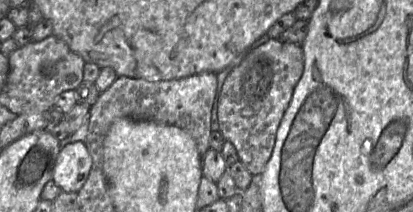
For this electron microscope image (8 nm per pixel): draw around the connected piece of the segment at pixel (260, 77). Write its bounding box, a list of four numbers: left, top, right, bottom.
[218,39,303,176]

